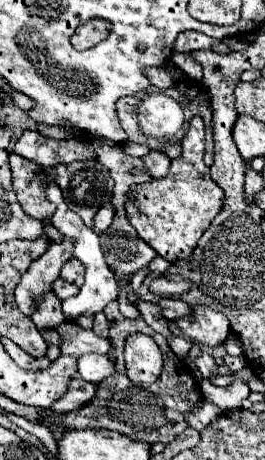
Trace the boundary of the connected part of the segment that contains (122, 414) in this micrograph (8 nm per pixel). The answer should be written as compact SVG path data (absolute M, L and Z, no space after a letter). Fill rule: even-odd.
M113 300L107 308L105 308L105 316L109 320L109 342L113 344L113 348L117 350L117 372L113 376L109 376L103 384L99 384L97 394L93 396L93 400L77 410L65 412L65 414L47 414L45 418L41 418L39 422L47 422L47 424L55 424L61 428L103 428L103 430L115 430L121 432L123 436L129 436L131 440L141 440L141 442L161 442L161 444L171 444L185 428L189 428L187 424L187 414L193 408L201 406L201 390L197 392L197 382L193 372L187 368L187 364L177 358L169 346L167 340L157 334L153 328L147 326L147 322L143 318L137 320L129 320L123 318L117 306L117 300ZM131 332L143 332L151 338L157 340L161 352L163 352L163 372L161 376L153 382L153 384L133 384L127 376L125 376L125 368L123 368L123 344L125 338Z

